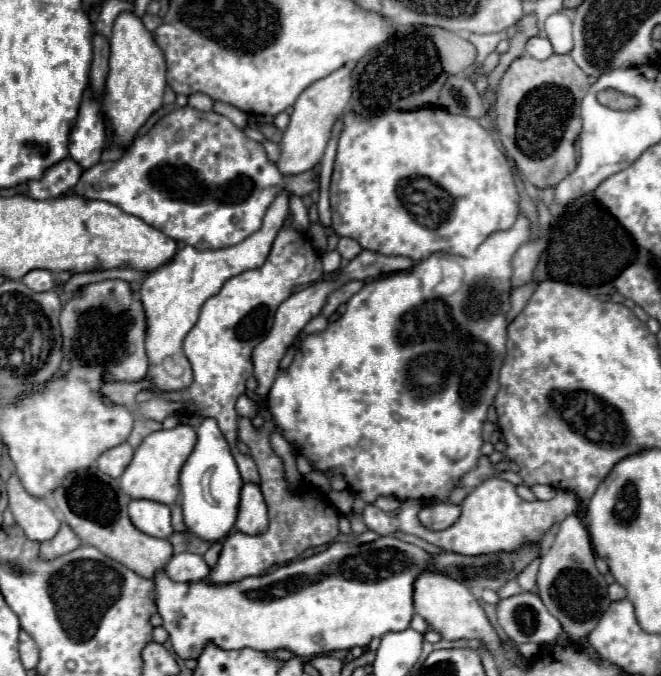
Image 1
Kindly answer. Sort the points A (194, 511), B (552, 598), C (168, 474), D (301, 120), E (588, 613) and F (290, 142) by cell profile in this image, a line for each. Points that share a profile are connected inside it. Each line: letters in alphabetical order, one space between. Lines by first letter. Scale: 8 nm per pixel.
A
B E
C
D F

